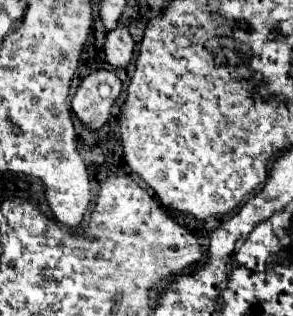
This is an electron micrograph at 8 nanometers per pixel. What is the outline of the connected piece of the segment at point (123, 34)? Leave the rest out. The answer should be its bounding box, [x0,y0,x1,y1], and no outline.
[104,23,134,67]

